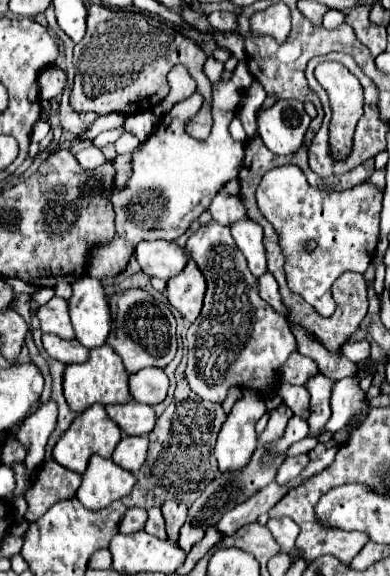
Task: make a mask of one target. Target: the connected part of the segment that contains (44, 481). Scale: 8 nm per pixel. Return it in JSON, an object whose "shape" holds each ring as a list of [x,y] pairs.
{"shape":[[[45,461],[43,469],[35,475],[35,485],[27,491],[27,521],[43,517],[57,501],[71,499],[81,485],[81,475],[65,469],[57,461]]]}

